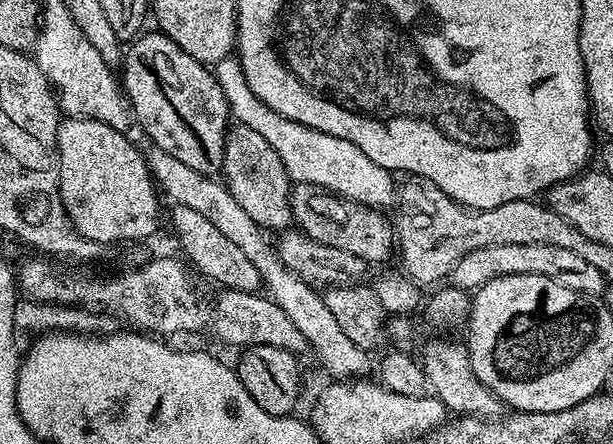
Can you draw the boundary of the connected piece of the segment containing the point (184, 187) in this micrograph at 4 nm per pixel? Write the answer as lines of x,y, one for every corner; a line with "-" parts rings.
148,146
143,149
143,153
148,171
159,191
165,197
168,195
173,205
181,204
190,206
190,210
198,210
198,214
203,214
220,233
226,234
226,238
234,242
234,246
238,246
238,250
242,250
242,254
246,254
246,258
250,258
250,262
254,262
254,270
258,270
267,295
278,307
286,310
287,317
306,338
311,355
314,354
320,359
321,366
332,375
330,377
337,381
351,381
353,378
364,378
369,375
369,353
346,337
345,331
338,326
337,319
326,306
323,295
313,285
307,284
285,267
280,261
280,253
273,237
271,240
268,237
271,235
256,224
254,218
250,218
250,214
246,214
246,210
238,206
238,202
234,202
234,196
225,184
215,175
193,170
190,166
178,162
178,158
166,154
166,150
161,148

